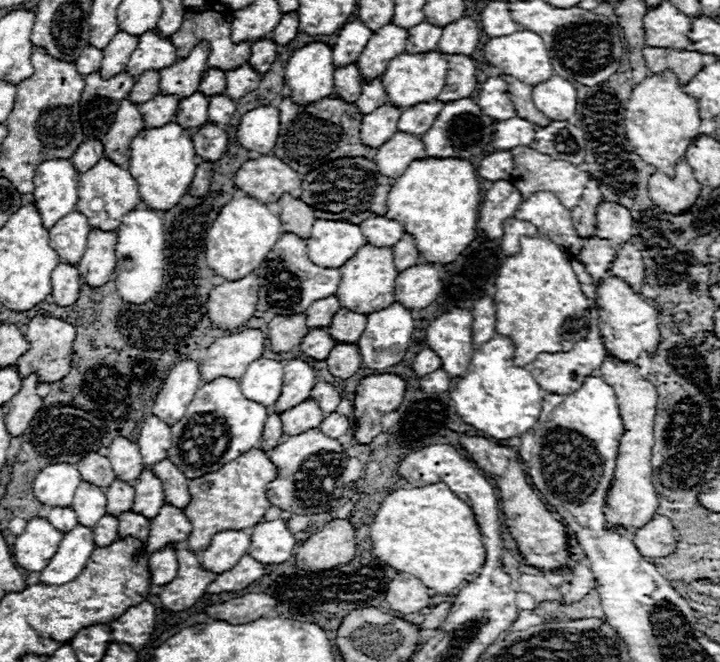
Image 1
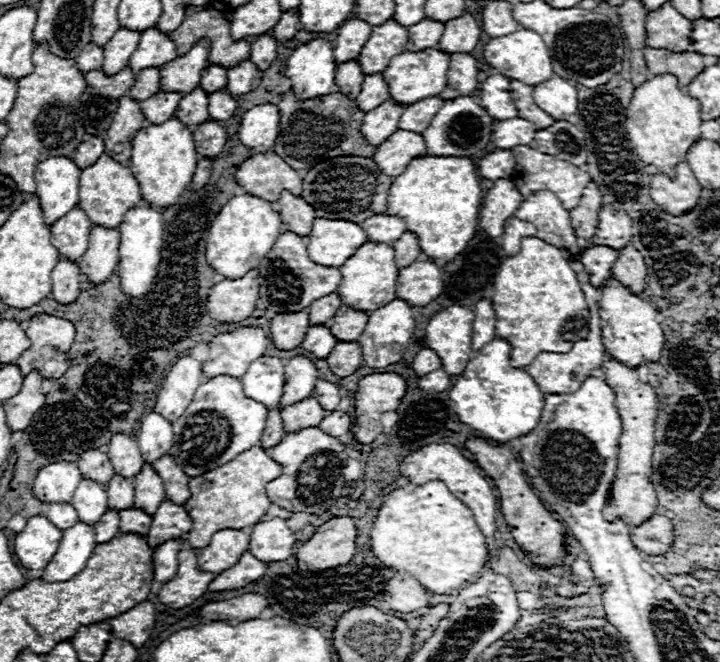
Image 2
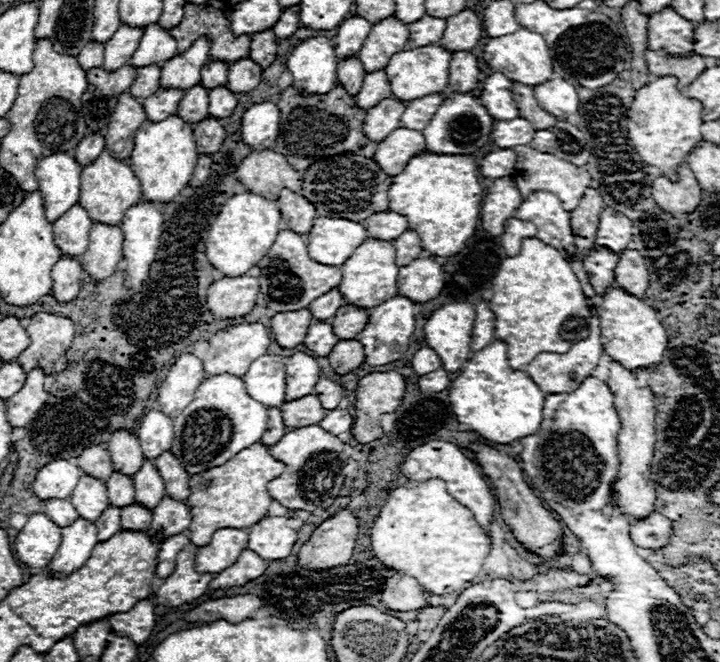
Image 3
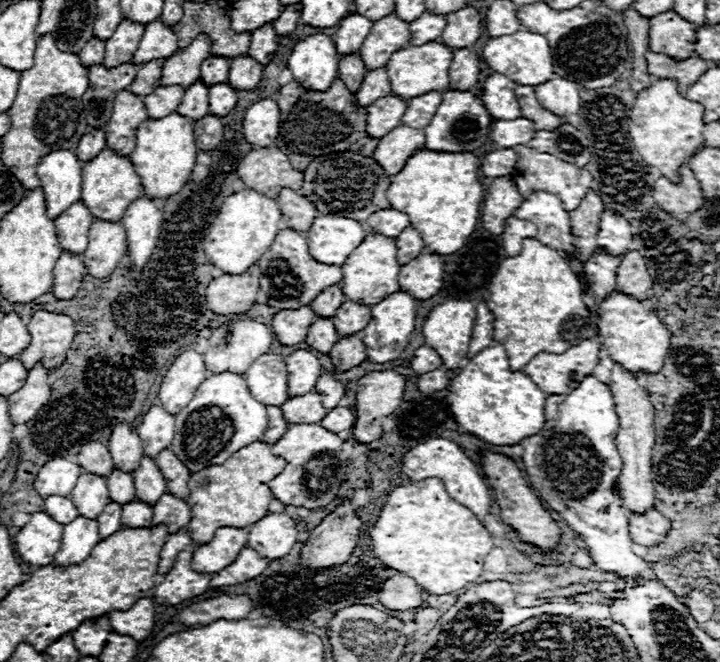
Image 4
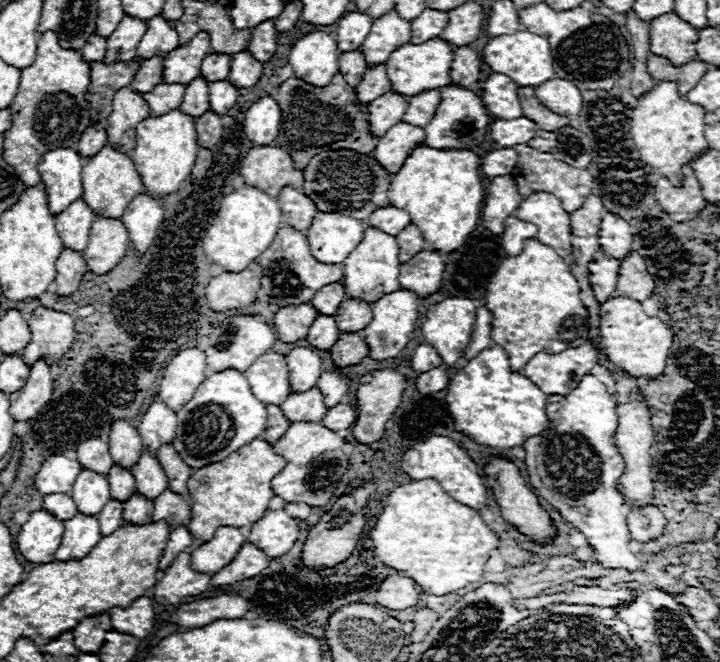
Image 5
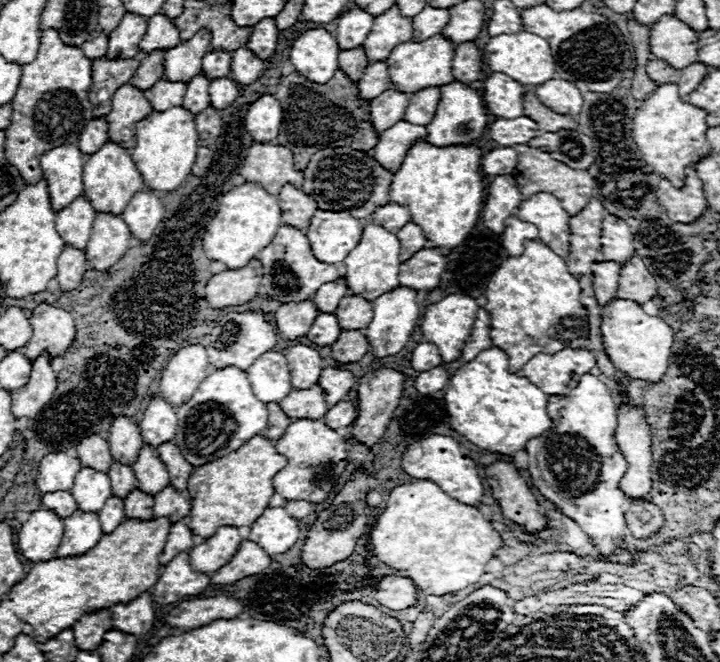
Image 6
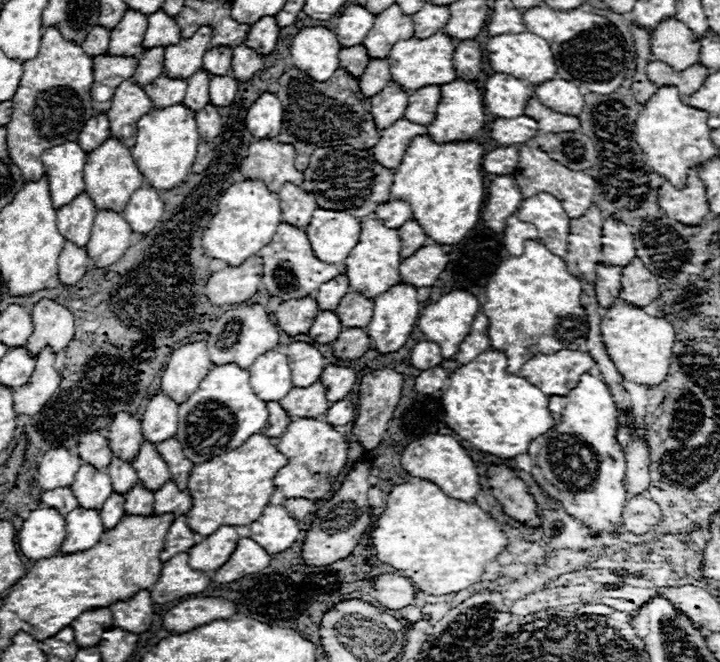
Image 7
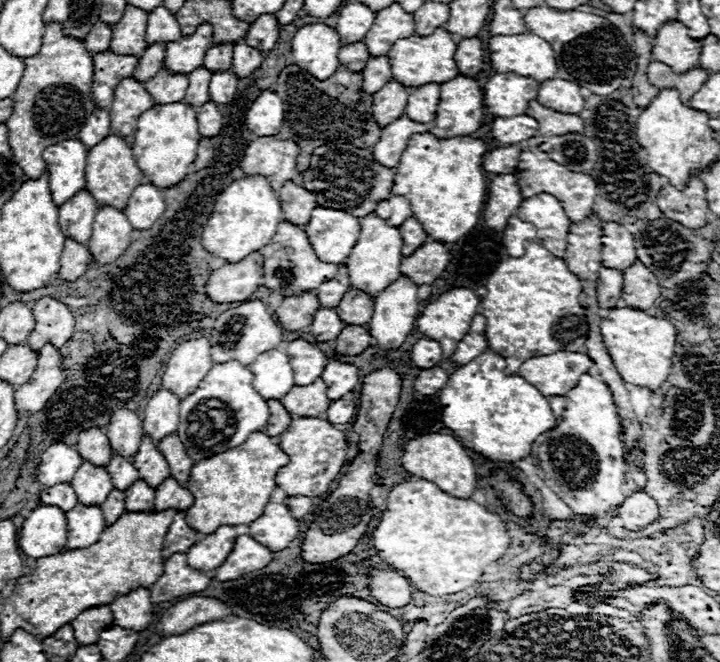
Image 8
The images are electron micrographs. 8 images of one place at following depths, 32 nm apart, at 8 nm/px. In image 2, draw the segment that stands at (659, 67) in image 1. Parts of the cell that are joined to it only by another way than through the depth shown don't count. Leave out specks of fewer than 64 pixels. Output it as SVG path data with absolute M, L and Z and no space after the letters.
M644 48L644 60L654 76L672 72L678 78L680 86L690 84L700 74L700 70L704 70L702 54L698 52L668 52L664 48Z

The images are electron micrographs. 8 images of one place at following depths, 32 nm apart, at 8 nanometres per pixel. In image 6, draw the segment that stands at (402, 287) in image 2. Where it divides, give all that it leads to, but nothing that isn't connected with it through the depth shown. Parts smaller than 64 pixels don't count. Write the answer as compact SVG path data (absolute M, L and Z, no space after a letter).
M424 248L400 264L400 286L432 292L438 288L440 274L446 268L446 258L438 248Z

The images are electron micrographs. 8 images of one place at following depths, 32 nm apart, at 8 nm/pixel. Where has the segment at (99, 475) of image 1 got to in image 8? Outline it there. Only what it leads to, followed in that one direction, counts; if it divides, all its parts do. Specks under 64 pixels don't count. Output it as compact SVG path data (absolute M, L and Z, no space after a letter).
M98 428L80 432L76 450L82 456L82 460L98 464L98 466L108 466L108 462L112 458L110 442L108 442L106 434L102 434L102 430L98 430Z

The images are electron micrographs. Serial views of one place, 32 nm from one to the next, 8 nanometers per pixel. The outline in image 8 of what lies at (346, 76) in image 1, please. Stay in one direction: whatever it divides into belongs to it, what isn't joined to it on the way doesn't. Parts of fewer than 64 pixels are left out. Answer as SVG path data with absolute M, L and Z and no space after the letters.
M360 42L360 44L342 46L338 58L340 58L340 64L346 66L348 70L352 70L352 72L362 72L364 66L366 66L366 62L368 62L368 58L370 58L370 54L368 54L366 44Z

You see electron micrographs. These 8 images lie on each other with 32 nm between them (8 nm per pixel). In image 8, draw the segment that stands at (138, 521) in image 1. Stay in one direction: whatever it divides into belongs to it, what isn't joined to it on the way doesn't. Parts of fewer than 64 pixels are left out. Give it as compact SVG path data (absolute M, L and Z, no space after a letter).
M144 480L132 484L126 490L126 510L128 512L150 512L154 510L154 488L148 488Z

